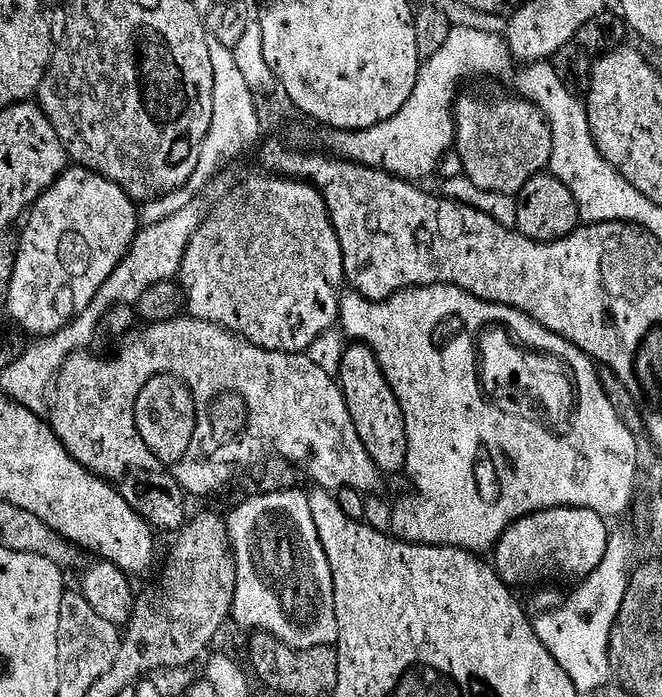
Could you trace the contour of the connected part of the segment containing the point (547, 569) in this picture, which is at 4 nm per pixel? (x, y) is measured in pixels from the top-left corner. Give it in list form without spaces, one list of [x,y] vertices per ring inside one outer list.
[[[548,508],[515,520],[494,549],[494,567],[501,580],[509,586],[540,584],[536,586],[579,585],[602,562],[610,535],[605,517],[585,508]]]

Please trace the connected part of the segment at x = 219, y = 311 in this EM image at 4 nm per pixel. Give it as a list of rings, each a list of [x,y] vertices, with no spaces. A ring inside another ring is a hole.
[[[268,174],[258,177],[257,180],[248,180],[245,184],[237,183],[232,191],[227,192],[218,203],[211,205],[208,217],[200,224],[200,229],[190,238],[190,242],[184,250],[178,273],[178,284],[182,289],[183,299],[186,301],[187,315],[191,319],[205,320],[216,324],[219,328],[226,328],[229,332],[243,336],[251,344],[257,344],[259,348],[265,348],[271,352],[299,352],[301,354],[307,353],[319,341],[316,339],[331,324],[337,323],[344,283],[342,246],[338,242],[338,234],[334,230],[332,219],[328,216],[326,202],[321,198],[318,189],[313,188],[311,184],[302,184],[299,180],[273,178]]]

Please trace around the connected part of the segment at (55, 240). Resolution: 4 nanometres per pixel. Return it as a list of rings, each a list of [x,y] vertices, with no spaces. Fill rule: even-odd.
[[[79,166],[69,167],[41,194],[27,213],[28,225],[18,238],[26,238],[26,256],[92,256],[108,254],[123,260],[138,231],[138,208],[116,184],[96,172]]]

